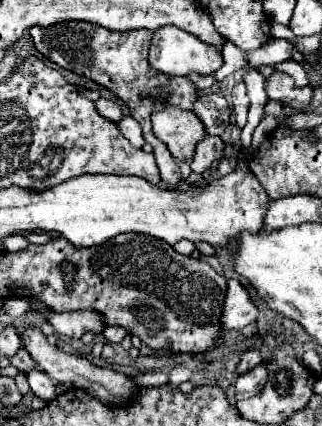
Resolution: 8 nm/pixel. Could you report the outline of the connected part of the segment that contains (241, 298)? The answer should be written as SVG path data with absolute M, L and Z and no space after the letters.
M230 279L228 293L222 307L222 317L220 317L220 331L226 333L232 329L242 329L254 323L256 317L258 317L258 309L250 301L248 291L240 285L238 279Z

